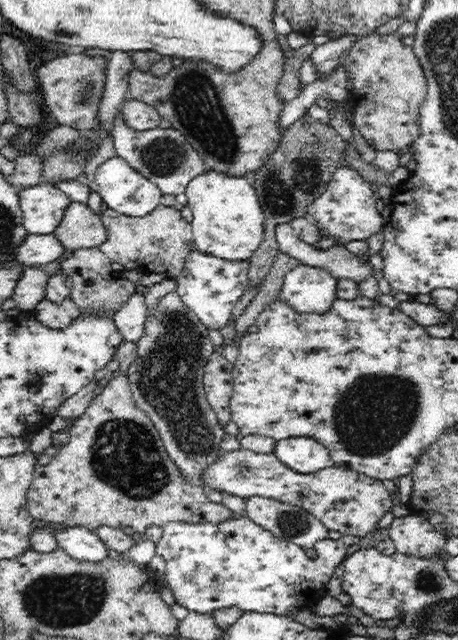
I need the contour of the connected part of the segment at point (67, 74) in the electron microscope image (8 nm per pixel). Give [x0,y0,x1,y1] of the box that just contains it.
[36,54,107,132]

